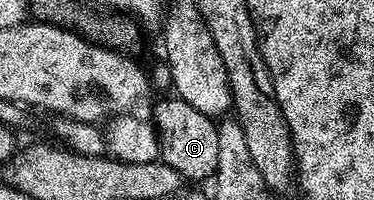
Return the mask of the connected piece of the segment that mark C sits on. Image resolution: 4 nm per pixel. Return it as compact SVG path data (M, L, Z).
M170 96L170 98L161 98L154 104L151 125L157 131L157 143L161 149L160 161L171 164L171 168L175 168L175 172L179 172L182 179L189 181L190 178L193 182L201 182L204 178L212 179L216 175L219 164L219 132L214 119L199 112L199 108L191 108L187 100Z

